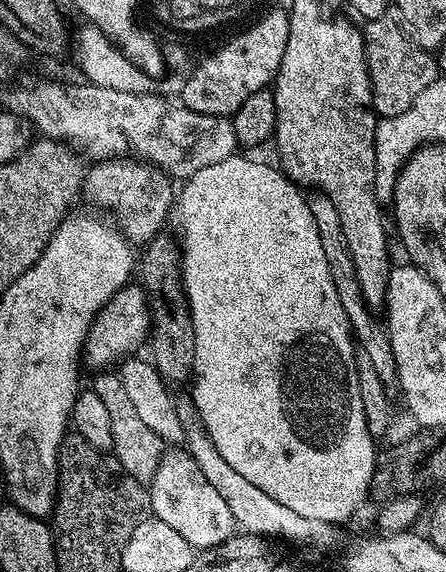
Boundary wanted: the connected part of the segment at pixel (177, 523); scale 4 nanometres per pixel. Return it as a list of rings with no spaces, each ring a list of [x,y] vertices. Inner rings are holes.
[[[170,447],[165,450],[148,488],[153,516],[177,530],[194,549],[218,547],[236,533],[236,519],[227,508],[226,501],[203,476],[202,469],[185,448]]]

